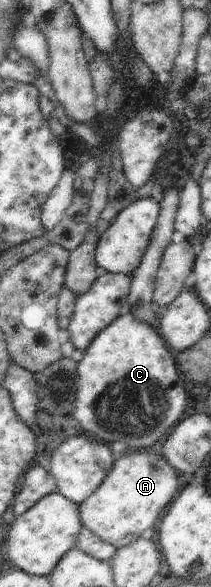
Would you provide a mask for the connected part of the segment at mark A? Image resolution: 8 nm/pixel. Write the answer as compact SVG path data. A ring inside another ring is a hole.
M142 450L132 453L129 451L117 456L115 464L100 487L79 504L79 516L84 527L118 549L136 541L146 529L154 528L154 523L158 521L164 507L169 506L176 497L176 491L178 491L176 469L165 457L152 455L152 451Z

